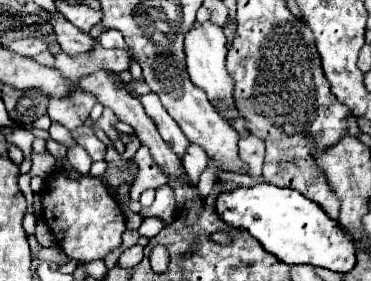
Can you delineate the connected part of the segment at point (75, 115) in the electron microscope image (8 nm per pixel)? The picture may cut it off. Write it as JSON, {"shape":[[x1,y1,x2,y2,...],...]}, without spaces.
{"shape":[[77,85,77,93,71,93,69,97,53,97,47,113,51,121,57,121,67,129,77,129,89,119,89,113,95,103,97,97]]}

